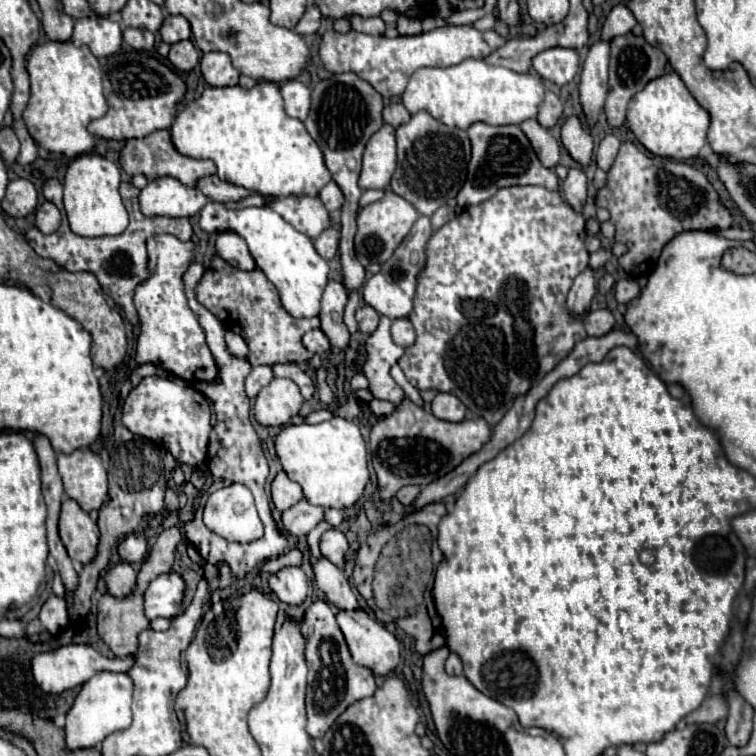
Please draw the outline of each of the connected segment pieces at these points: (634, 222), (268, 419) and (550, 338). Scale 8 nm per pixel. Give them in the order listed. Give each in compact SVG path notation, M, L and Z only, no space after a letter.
M625 141L621 145L613 167L607 171L607 185L597 191L595 205L609 209L609 213L611 213L609 221L615 225L615 241L627 245L627 253L619 257L619 265L633 279L639 279L639 277L649 275L653 271L653 267L661 255L661 249L677 233L739 227L735 223L731 211L721 205L717 191L713 189L713 185L707 181L707 177L701 171L697 171L695 167L691 167L687 163L675 161L675 159L663 159L663 157L647 155L631 141Z
M273 379L263 387L253 405L253 417L261 425L283 427L295 417L301 409L303 397L299 387L291 379Z
M537 185L505 187L503 191L497 191L491 199L483 201L481 205L463 209L453 221L437 229L427 243L427 267L419 275L415 307L413 313L409 315L409 321L417 331L417 343L413 347L407 347L403 359L399 359L399 367L403 369L407 381L419 391L435 389L443 393L453 393L471 413L485 419L489 425L499 423L499 419L503 419L503 415L511 409L515 397L525 395L535 383L539 383L539 379L543 379L543 375L547 375L561 359L569 355L571 347L577 341L587 337L583 321L573 319L565 309L567 291L571 289L573 279L587 267L587 261L589 261L589 253L585 249L585 219L581 213L573 211L571 205L567 205L557 191L547 191L545 187L537 187Z

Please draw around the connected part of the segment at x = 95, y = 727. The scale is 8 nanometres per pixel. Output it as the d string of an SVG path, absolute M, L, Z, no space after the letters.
M101 671L93 675L77 695L73 707L67 713L65 733L67 733L67 747L69 749L85 749L97 747L107 735L115 731L123 731L131 725L131 695L133 695L133 681L129 673L111 673Z

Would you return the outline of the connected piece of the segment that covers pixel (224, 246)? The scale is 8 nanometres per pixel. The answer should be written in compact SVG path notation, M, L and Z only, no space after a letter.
M233 231L219 233L219 237L217 237L217 253L229 265L233 265L233 267L237 267L241 271L253 271L257 267L255 259L251 257L251 253L247 249L247 243Z

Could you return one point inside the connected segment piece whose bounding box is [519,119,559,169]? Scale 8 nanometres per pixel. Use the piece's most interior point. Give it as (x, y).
(545, 145)

